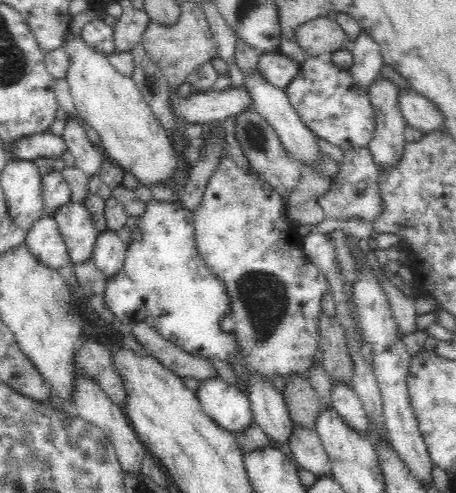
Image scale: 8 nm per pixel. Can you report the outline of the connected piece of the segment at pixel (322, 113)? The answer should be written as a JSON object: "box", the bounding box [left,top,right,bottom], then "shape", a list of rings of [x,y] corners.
{"box":[284,53,375,155],"shape":[[[308,53],[304,57],[296,77],[284,88],[292,108],[318,139],[339,147],[344,155],[361,147],[368,148],[375,134],[375,113],[368,93],[358,86],[350,71],[336,66],[332,59]]]}

